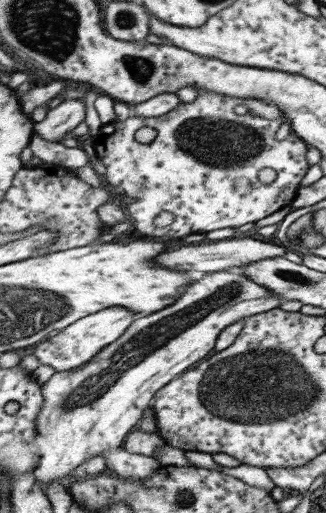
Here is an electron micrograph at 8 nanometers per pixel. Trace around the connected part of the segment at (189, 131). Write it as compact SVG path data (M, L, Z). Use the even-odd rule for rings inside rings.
M197 89L196 92L197 95L193 101L187 103L181 102L168 113L153 118L145 118L145 116L130 116L129 118L126 118L125 121L115 121L107 125L101 125L99 134L91 138L93 150L97 156L97 162L99 160L106 170L105 176L103 176L104 182L107 182L113 187L119 186L119 188L123 189L125 196L127 197L128 201L125 203L123 213L127 215L127 220L131 220L132 232L134 235L164 239L165 241L171 239L178 240L183 236L187 236L187 234L195 234L195 232L207 233L210 230L219 230L219 228L235 228L237 226L243 226L243 224L249 224L249 222L256 222L260 218L265 218L265 216L269 216L271 212L275 212L275 210L279 210L279 208L289 205L292 202L292 199L296 196L297 190L299 190L299 182L302 176L305 174L307 168L310 167L307 165L305 160L307 145L301 138L298 138L295 134L290 132L287 138L283 138L283 140L275 140L274 135L277 128L285 121L283 115L279 114L279 117L274 120L261 118L251 113L237 115L233 111L235 104L237 104L237 97L227 97L225 95L218 95L217 93L209 93L209 91L205 91L205 89ZM143 127L153 128L157 133L155 138L153 138L149 144L139 144L139 142L134 140L135 132ZM261 168L271 168L271 170L275 170L276 177L272 182L269 182L269 184L261 184L261 182L259 182L257 172L259 172ZM163 210L173 214L173 221L165 227L154 226L153 220L155 220L155 216L159 216Z

